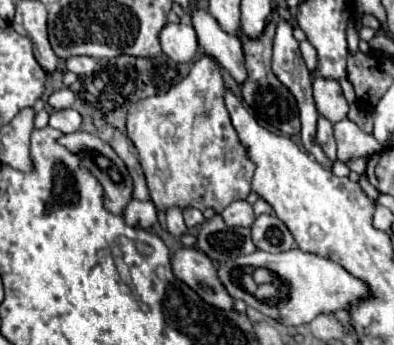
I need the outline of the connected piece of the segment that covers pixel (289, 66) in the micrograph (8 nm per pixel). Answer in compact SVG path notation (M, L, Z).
M280 19L278 21L278 27L276 27L276 35L274 35L274 53L272 53L272 71L274 75L282 81L284 87L288 87L288 91L296 97L296 103L298 103L298 111L300 111L300 121L302 121L302 145L308 153L312 153L316 157L316 161L324 161L324 153L322 149L316 145L316 121L318 121L318 111L316 111L316 105L314 105L314 99L312 99L312 75L310 71L306 69L306 63L300 55L300 47L298 47L298 41L294 39L292 35L294 27L290 21L286 19Z

